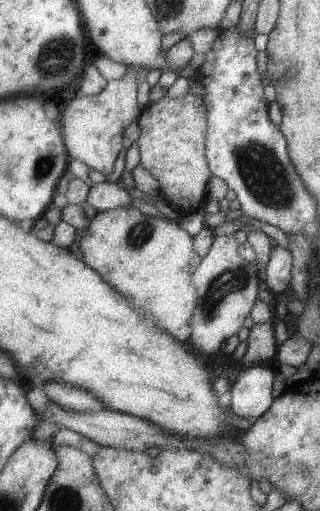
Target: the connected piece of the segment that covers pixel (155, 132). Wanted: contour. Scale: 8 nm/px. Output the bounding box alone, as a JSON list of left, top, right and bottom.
[137,93,214,214]

